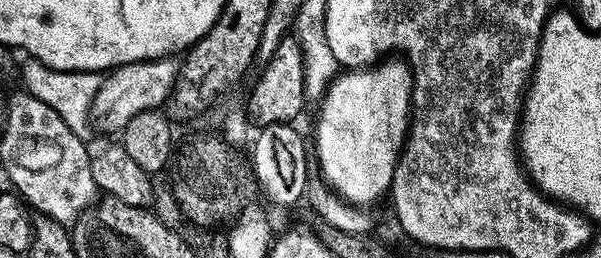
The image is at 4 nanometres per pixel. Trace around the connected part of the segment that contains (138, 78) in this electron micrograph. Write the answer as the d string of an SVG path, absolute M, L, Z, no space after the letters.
M170 57L145 59L123 67L115 67L103 78L100 89L92 101L91 124L97 130L99 127L102 131L121 133L128 125L128 121L136 117L136 113L161 108L173 96L174 85L180 79L180 67L177 62L173 63L174 61Z

